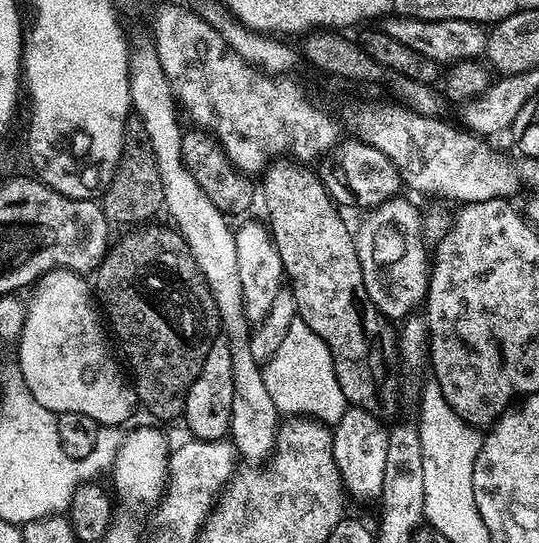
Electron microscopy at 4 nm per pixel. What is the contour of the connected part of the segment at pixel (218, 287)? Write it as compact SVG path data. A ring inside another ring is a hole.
M146 48L146 50L142 50L133 55L133 58L130 62L130 105L132 107L133 113L138 116L139 120L143 122L144 130L148 134L148 140L151 141L152 152L155 153L156 165L159 168L160 172L160 180L163 181L163 200L164 200L164 210L165 213L170 213L171 218L174 220L177 233L182 235L182 238L188 244L188 248L192 252L192 256L196 260L196 264L200 268L200 272L204 276L204 280L208 284L208 288L212 292L212 296L214 297L214 303L216 304L216 308L218 309L218 317L220 319L221 329L224 331L224 337L227 342L230 343L230 351L232 352L232 416L230 417L230 432L228 435L229 441L233 442L234 448L239 459L242 458L246 461L246 464L262 464L267 461L274 453L274 446L278 443L278 427L280 425L280 415L278 413L278 409L276 408L276 404L272 404L272 396L268 392L268 388L264 388L264 376L262 375L263 367L256 360L252 360L252 352L250 351L250 335L251 329L248 327L248 323L246 320L246 315L244 314L244 298L242 296L242 289L240 288L240 271L238 269L238 265L236 264L236 240L234 239L235 231L230 228L227 215L222 214L220 212L220 208L216 208L216 204L212 204L212 200L208 200L208 196L204 196L204 190L200 188L198 184L196 184L196 180L192 176L191 172L187 167L183 164L182 160L182 148L184 145L184 130L181 130L178 127L178 118L180 119L180 110L176 105L174 97L170 92L170 85L168 84L168 80L164 76L164 68L160 68L160 60L158 59L158 55L154 53L153 49Z

